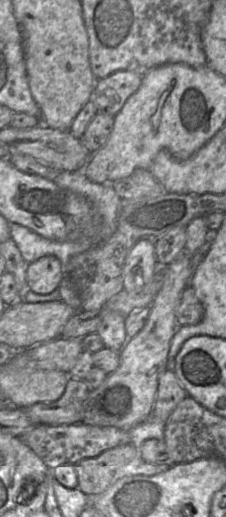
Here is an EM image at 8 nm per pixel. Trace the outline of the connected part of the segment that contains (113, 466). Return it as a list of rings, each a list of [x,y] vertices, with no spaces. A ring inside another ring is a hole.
[[[132,443],[106,450],[96,457],[82,459],[74,467],[78,480],[77,488],[88,496],[103,493],[125,477],[150,477],[160,473],[157,465],[142,459]]]

